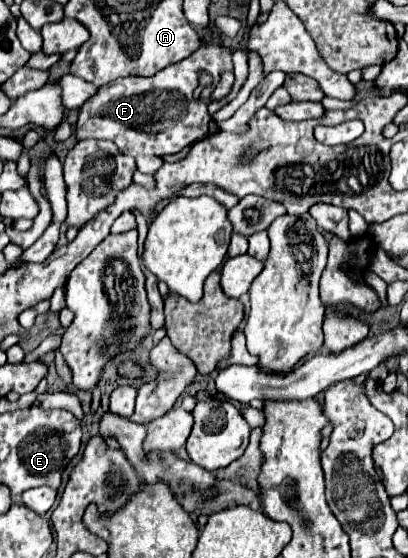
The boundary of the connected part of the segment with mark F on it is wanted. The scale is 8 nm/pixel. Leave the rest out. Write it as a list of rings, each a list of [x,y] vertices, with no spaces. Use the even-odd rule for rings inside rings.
[[[208,44],[198,48],[192,56],[160,70],[152,78],[124,78],[116,84],[102,86],[96,96],[92,96],[78,114],[76,136],[78,140],[96,138],[112,140],[126,156],[140,154],[178,154],[194,140],[208,132],[210,114],[206,100],[220,80],[222,70],[232,70],[232,52],[220,44]],[[204,70],[212,76],[212,86],[202,90],[200,100],[192,100],[192,92],[198,86],[198,72]]]

